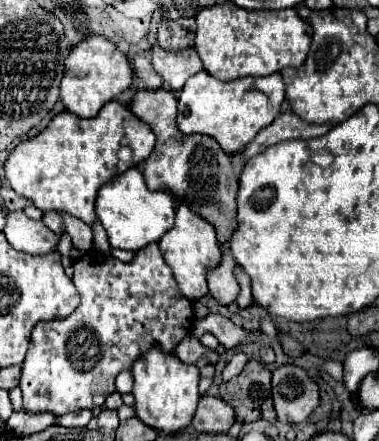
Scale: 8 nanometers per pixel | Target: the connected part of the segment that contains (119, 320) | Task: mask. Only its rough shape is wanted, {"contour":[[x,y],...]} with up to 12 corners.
{"contour":[[157,243],[81,255],[79,307],[41,321],[23,409],[97,409],[193,307]]}

